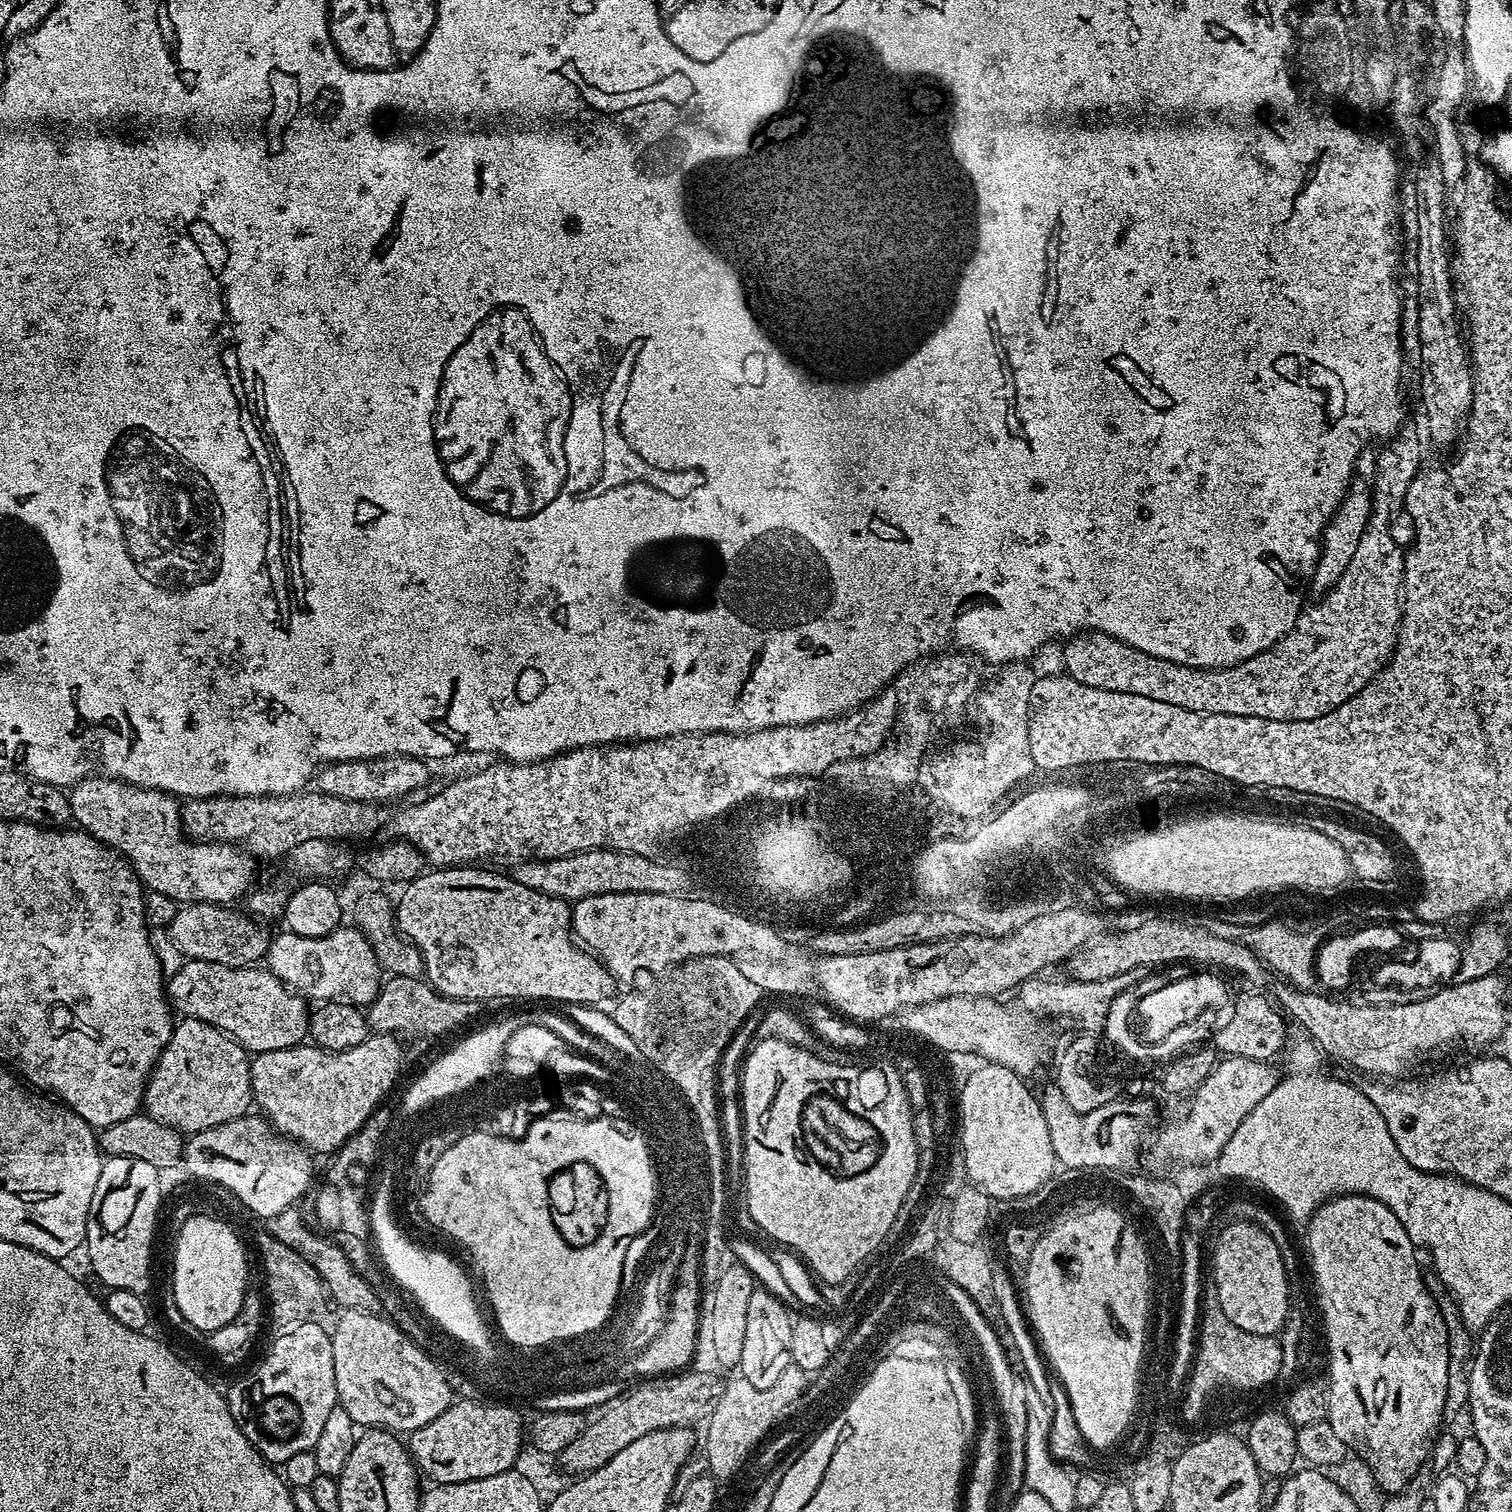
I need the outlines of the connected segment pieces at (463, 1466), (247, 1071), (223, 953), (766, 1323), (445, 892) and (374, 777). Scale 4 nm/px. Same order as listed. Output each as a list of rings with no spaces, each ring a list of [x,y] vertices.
[[[457,1399],[434,1422],[426,1422],[418,1430],[414,1430],[407,1437],[406,1447],[412,1454],[412,1460],[417,1469],[425,1477],[432,1479],[433,1485],[457,1484],[470,1482],[478,1478],[490,1478],[490,1474],[511,1472],[517,1467],[516,1459],[520,1456],[520,1447],[526,1440],[526,1422],[516,1419],[514,1412],[504,1408],[492,1408],[487,1400]]]
[[[198,1018],[181,1019],[148,1077],[143,1103],[147,1115],[182,1134],[210,1130],[245,1115],[254,1104],[249,1054],[222,1030]]]
[[[222,904],[183,905],[170,926],[171,943],[189,959],[235,968],[251,967],[267,957],[270,932],[260,925],[263,923],[259,919],[244,912],[239,912],[236,906]]]
[[[757,1286],[750,1294],[746,1310],[746,1339],[742,1342],[739,1375],[753,1386],[774,1386],[774,1382],[792,1364],[790,1358],[790,1330],[794,1319],[790,1308],[764,1287]]]
[[[453,866],[450,868],[436,868],[425,870],[419,876],[407,881],[403,885],[404,893],[400,901],[395,901],[396,925],[400,928],[400,935],[406,937],[410,943],[422,954],[424,959],[424,976],[432,987],[438,989],[444,996],[459,1000],[561,1000],[564,1006],[569,1004],[603,1005],[616,992],[618,981],[591,951],[585,950],[574,939],[572,930],[572,909],[569,901],[559,900],[553,896],[542,894],[538,890],[530,890],[522,886],[511,875],[495,876],[492,872],[483,872],[480,866]]]
[[[383,756],[374,760],[348,760],[345,764],[326,764],[317,771],[314,784],[334,798],[384,806],[387,800],[400,800],[428,780],[429,765],[415,756]]]

